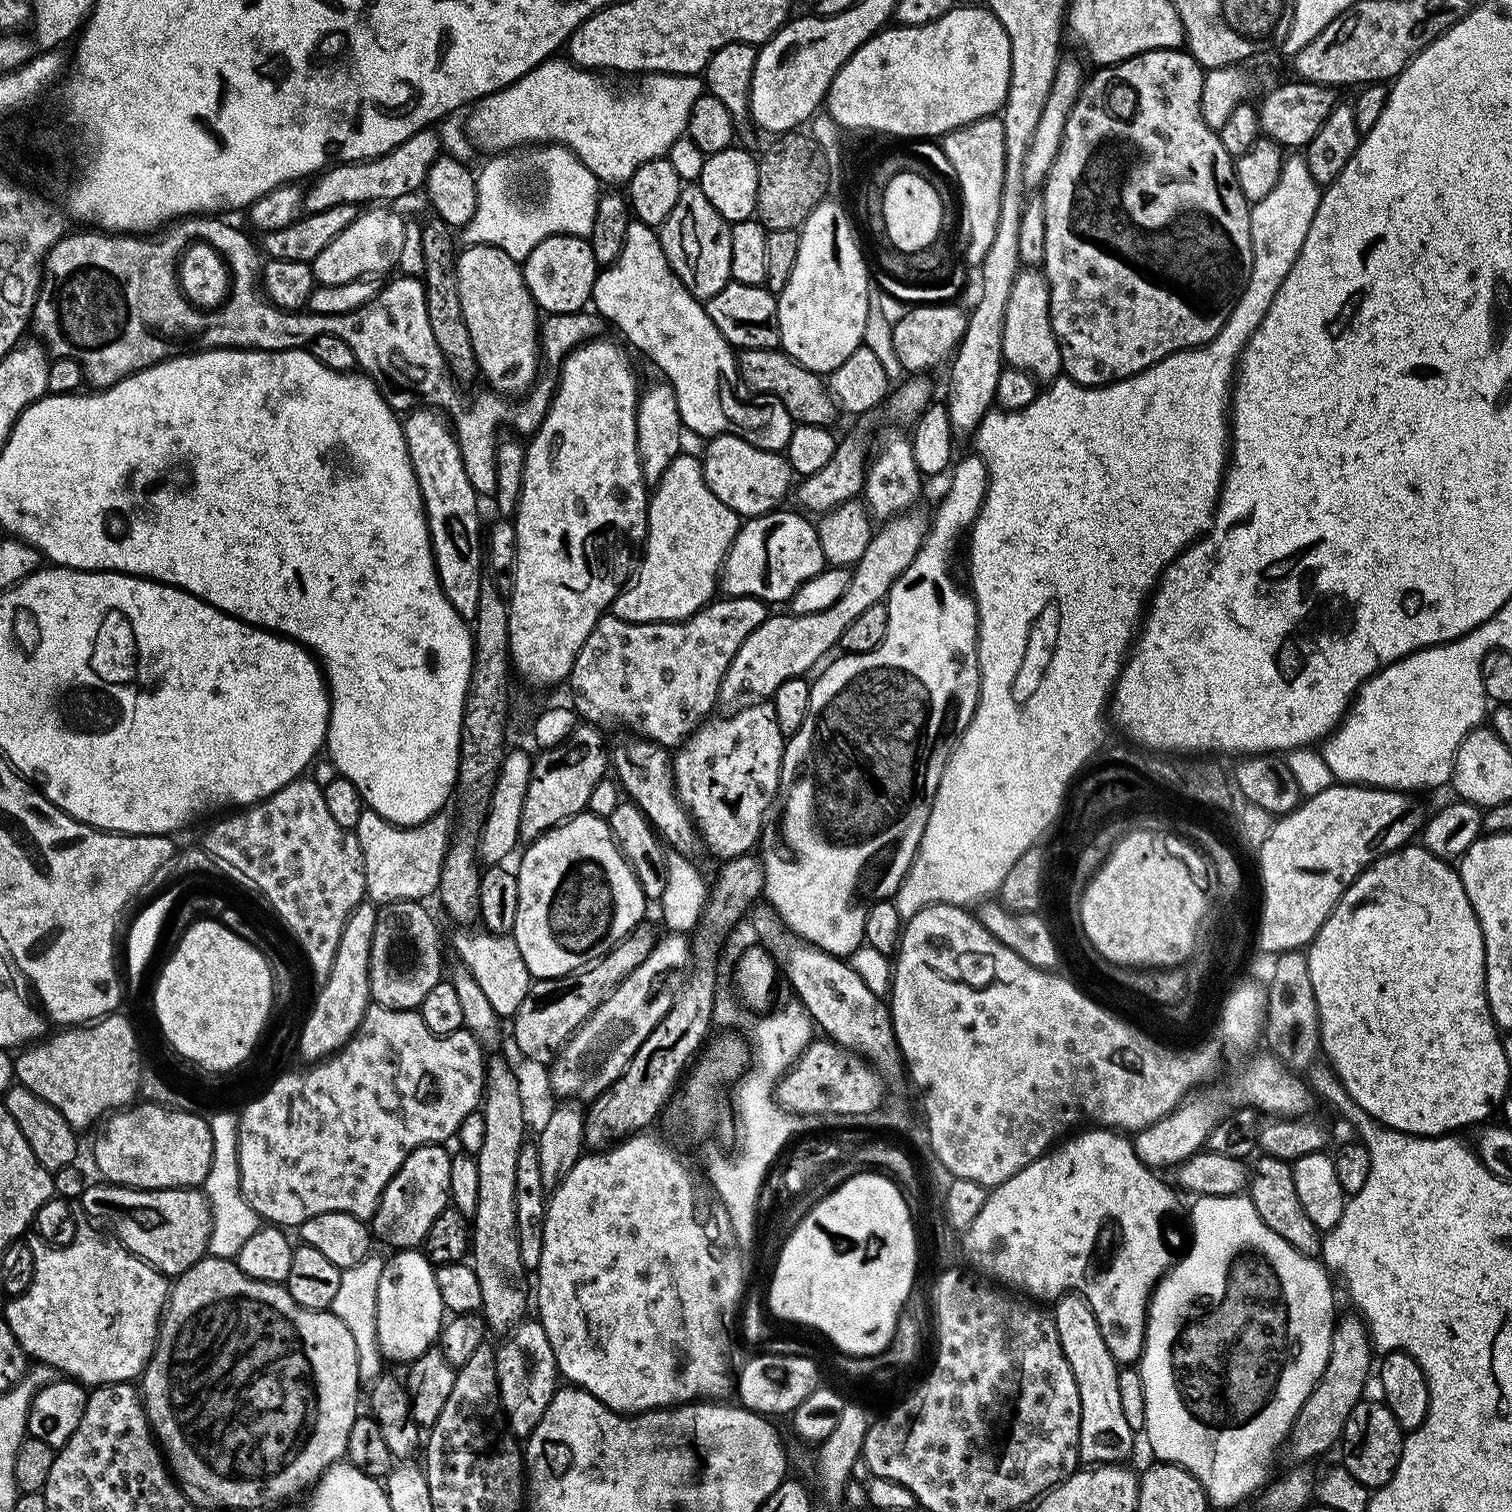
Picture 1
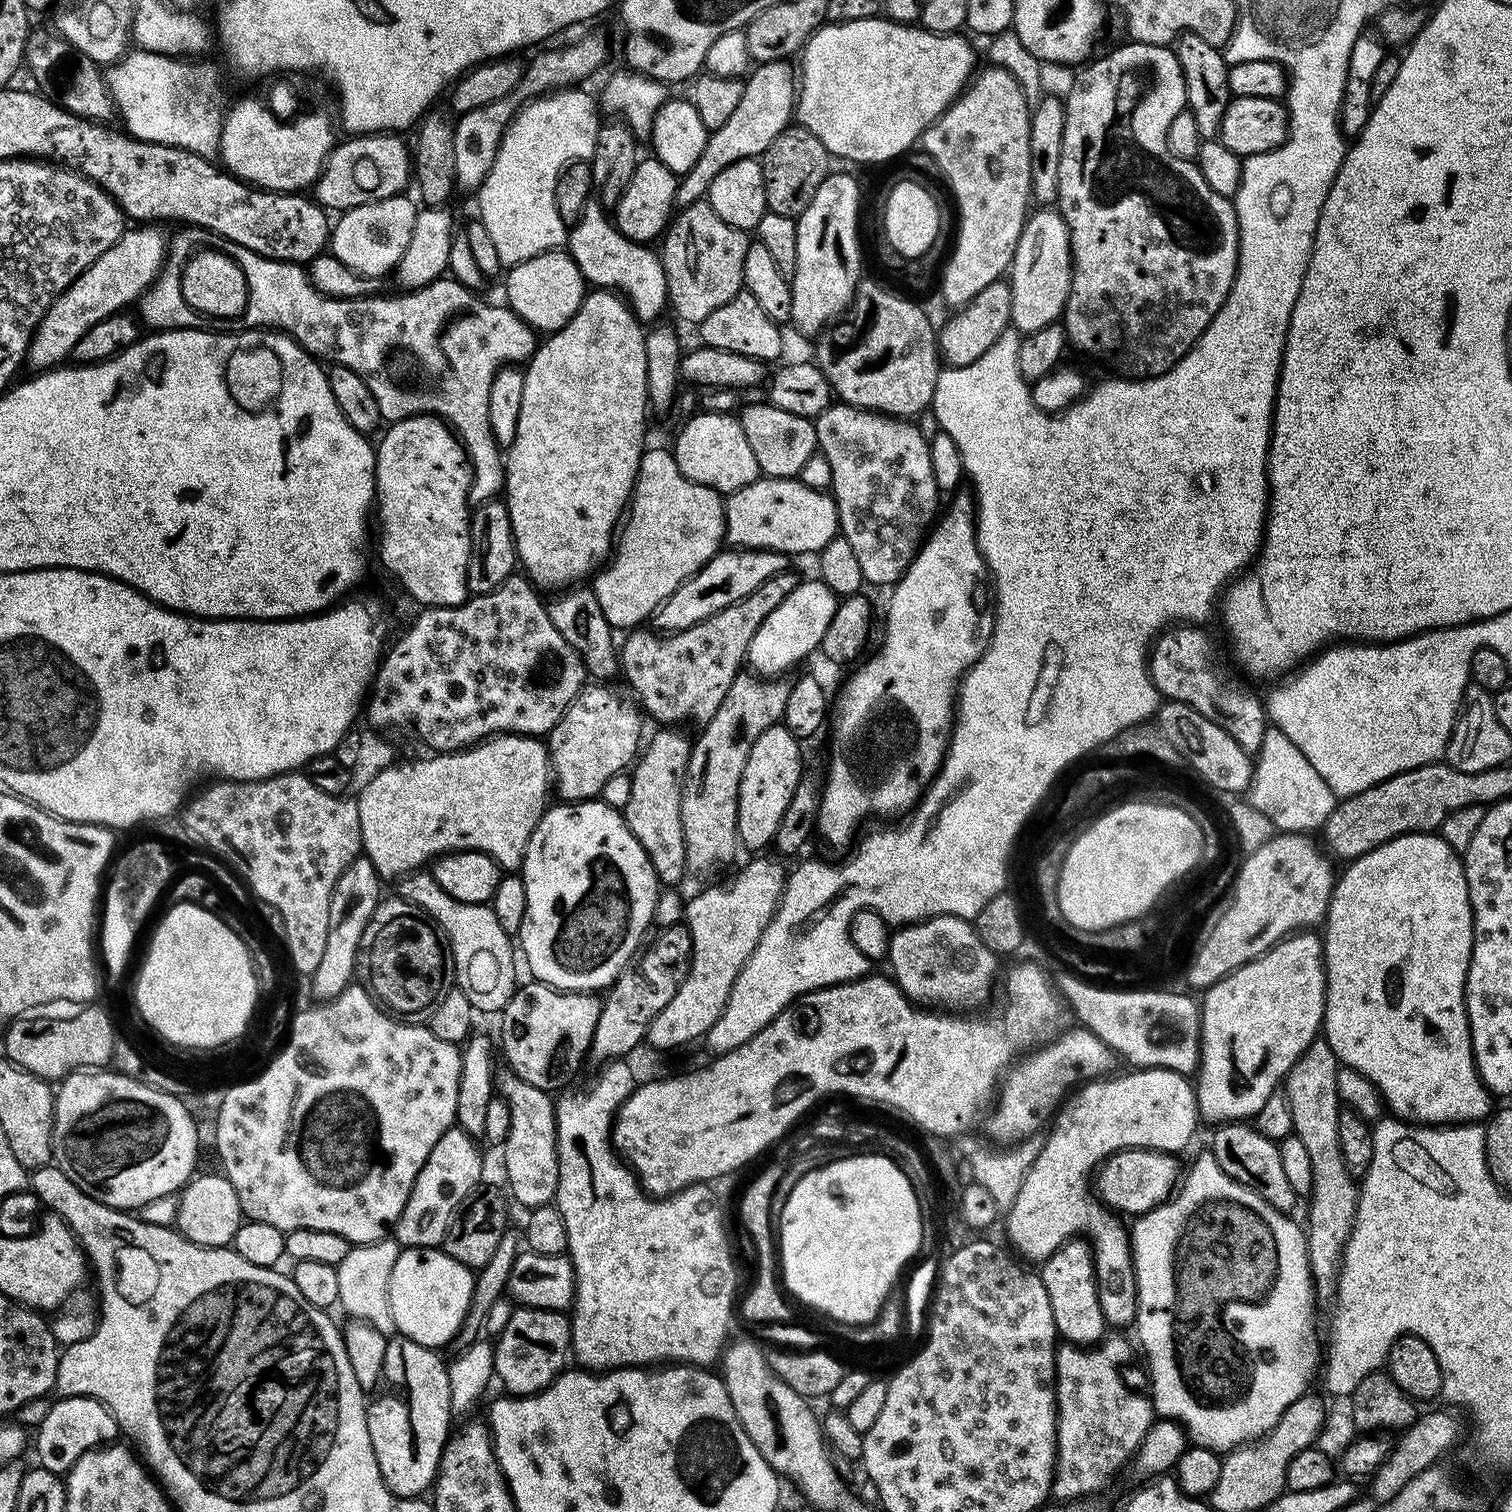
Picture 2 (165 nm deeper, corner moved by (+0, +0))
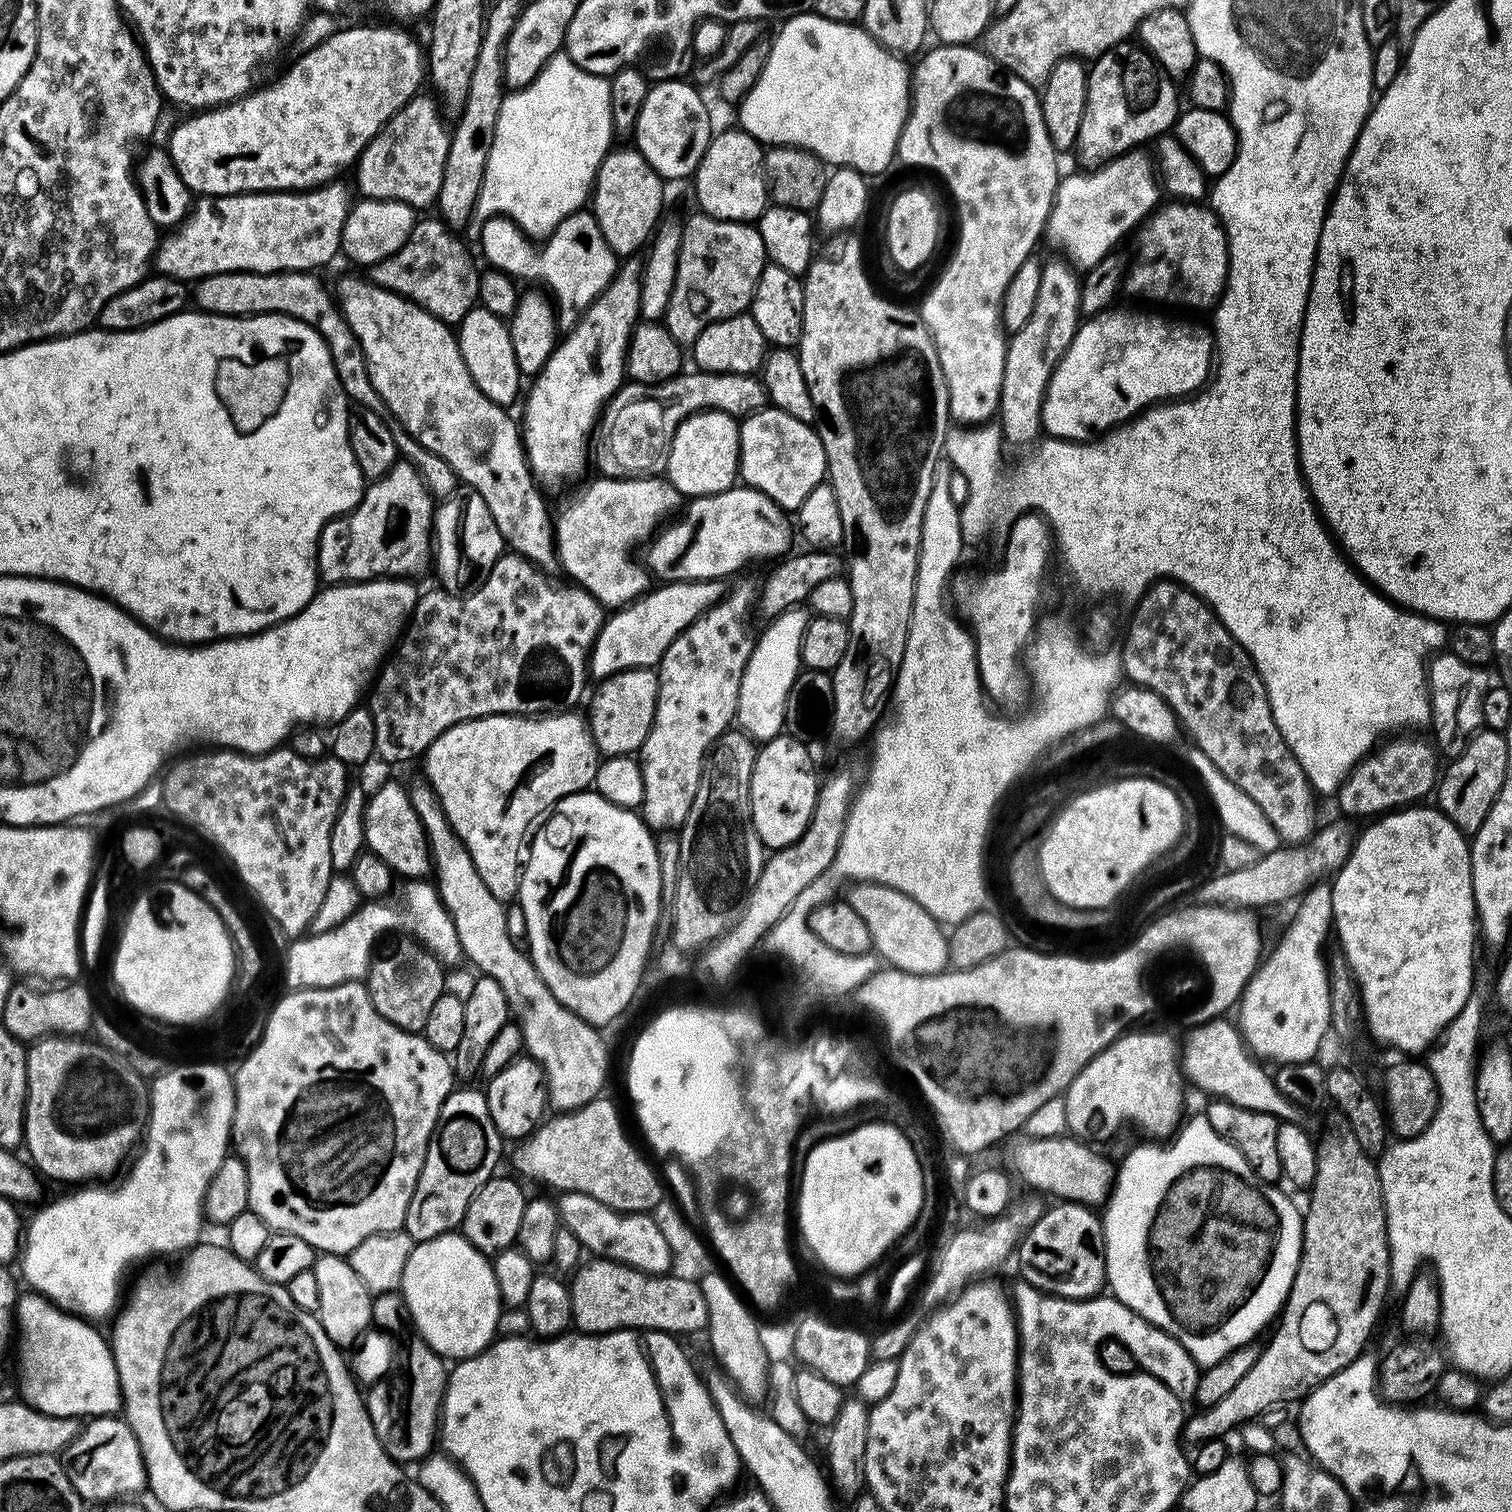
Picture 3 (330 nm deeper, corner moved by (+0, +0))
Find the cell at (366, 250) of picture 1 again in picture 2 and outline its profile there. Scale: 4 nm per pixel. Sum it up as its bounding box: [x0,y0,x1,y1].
[330,194,418,278]

